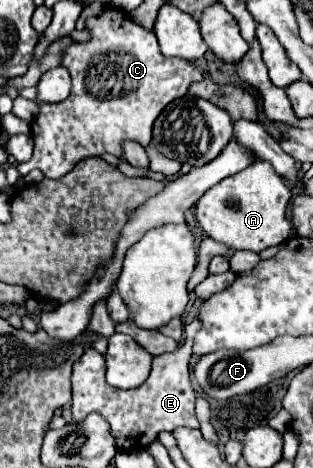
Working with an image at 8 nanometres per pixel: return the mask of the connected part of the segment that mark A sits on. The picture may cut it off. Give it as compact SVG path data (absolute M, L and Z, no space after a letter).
M256 160L242 172L224 178L212 186L194 206L194 214L202 230L234 250L262 252L268 246L276 246L288 240L290 224L284 218L286 204L290 200L290 188L264 160Z

